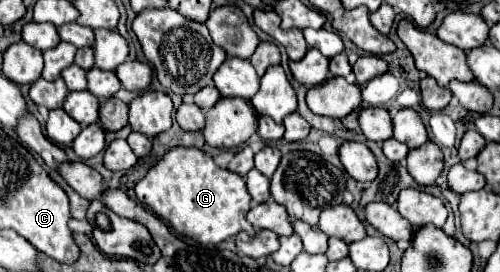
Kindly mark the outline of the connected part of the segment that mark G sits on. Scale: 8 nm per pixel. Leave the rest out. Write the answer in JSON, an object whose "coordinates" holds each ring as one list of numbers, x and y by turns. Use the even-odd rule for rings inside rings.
{"coordinates":[[174,147,170,149,148,173,142,181,134,187,136,197,142,205,146,205,154,215,158,215,168,227,172,227,178,235,190,237,202,245,218,245,228,237,238,235,240,231,246,231,248,235,256,235,254,227,246,221,246,213,250,211,250,195,246,191,244,177,238,177,238,173,232,173,228,169,218,167,210,155,202,153,196,147]]}

